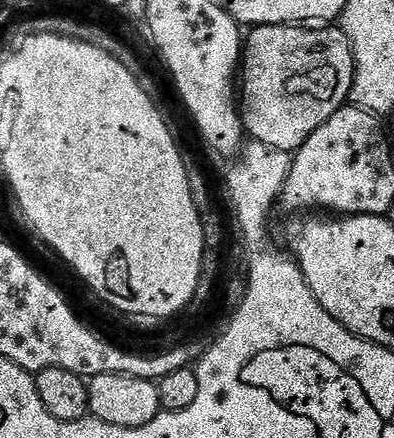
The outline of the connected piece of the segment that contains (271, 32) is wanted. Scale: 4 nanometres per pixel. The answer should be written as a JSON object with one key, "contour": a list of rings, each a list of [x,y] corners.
{"contour":[[[251,26],[240,64],[240,114],[245,134],[277,151],[299,151],[328,117],[347,106],[353,79],[353,51],[337,26]]]}

